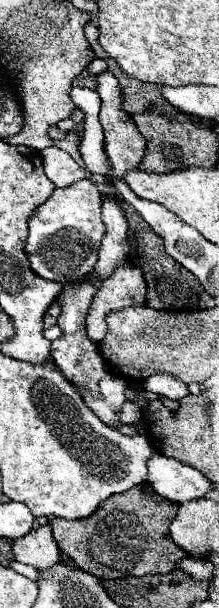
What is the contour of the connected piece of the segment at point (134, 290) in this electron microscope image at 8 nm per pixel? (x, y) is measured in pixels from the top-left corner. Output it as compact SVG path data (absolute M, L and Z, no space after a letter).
M124 262L116 268L114 276L104 280L98 288L92 308L88 312L88 336L92 342L100 342L106 336L104 316L112 310L122 310L128 306L144 306L146 302L146 284L140 268Z

